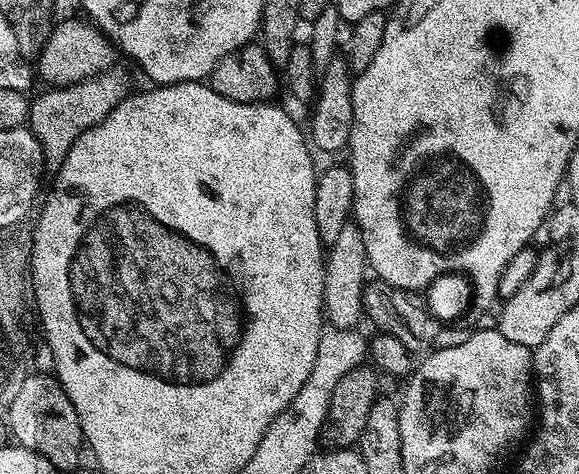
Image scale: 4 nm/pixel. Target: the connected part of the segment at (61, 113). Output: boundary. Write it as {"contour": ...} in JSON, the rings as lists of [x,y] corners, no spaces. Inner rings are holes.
{"contour":[[[112,66],[96,76],[86,76],[76,84],[66,84],[63,88],[48,87],[47,92],[30,101],[31,114],[29,127],[37,142],[41,142],[43,162],[48,173],[54,174],[63,165],[63,159],[69,154],[73,142],[85,134],[97,122],[104,120],[121,102],[132,95],[131,76],[120,66]]]}

